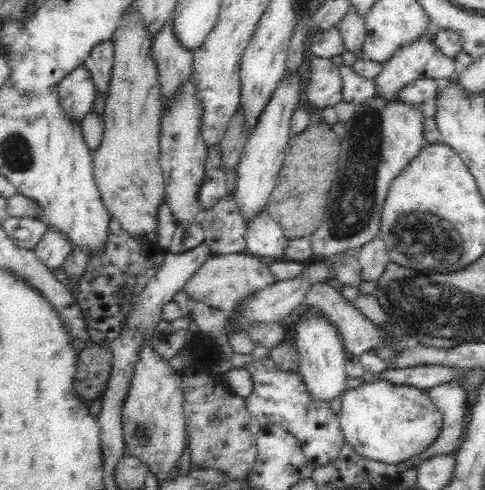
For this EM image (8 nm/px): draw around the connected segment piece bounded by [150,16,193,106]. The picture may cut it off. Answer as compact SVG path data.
M170 17L154 34L152 57L158 67L163 106L166 100L180 90L180 84L186 82L193 72L193 50L180 43L174 31L174 17Z

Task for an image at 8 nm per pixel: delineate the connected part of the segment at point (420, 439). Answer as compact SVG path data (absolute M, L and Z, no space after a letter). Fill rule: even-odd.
M375 378L373 382L363 382L357 388L344 391L341 395L340 412L341 429L348 443L356 454L386 463L397 463L406 460L414 454L423 451L434 442L442 428L442 415L432 404L425 390L420 390L405 384L392 384L387 380Z

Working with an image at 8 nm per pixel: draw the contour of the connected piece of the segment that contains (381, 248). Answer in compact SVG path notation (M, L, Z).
M374 237L370 242L362 245L356 257L361 266L361 278L364 281L376 280L388 264L389 253L381 237Z

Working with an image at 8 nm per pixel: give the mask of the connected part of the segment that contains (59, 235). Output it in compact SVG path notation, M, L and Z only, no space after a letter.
M47 226L46 234L35 244L34 252L44 265L54 268L63 264L72 247L72 241L62 230Z

